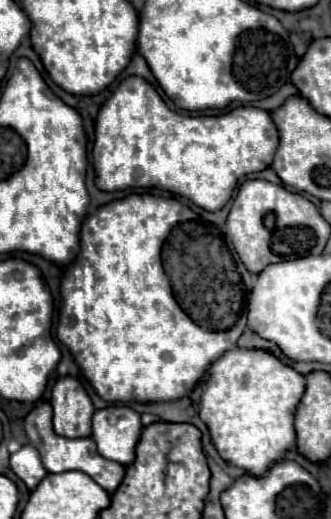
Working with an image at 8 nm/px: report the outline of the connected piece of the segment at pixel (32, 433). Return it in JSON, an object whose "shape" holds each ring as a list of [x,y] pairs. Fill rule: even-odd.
{"shape":[[[42,403],[40,407],[36,407],[34,411],[28,413],[26,421],[24,421],[24,431],[30,439],[30,445],[34,445],[40,451],[42,463],[46,467],[48,473],[64,473],[64,471],[84,471],[86,475],[90,475],[106,493],[114,493],[118,489],[118,485],[122,483],[122,475],[126,473],[126,467],[116,463],[116,461],[108,461],[102,455],[98,455],[96,451],[96,443],[90,437],[82,437],[82,439],[66,439],[66,437],[58,437],[52,429],[52,411],[48,403]]]}

